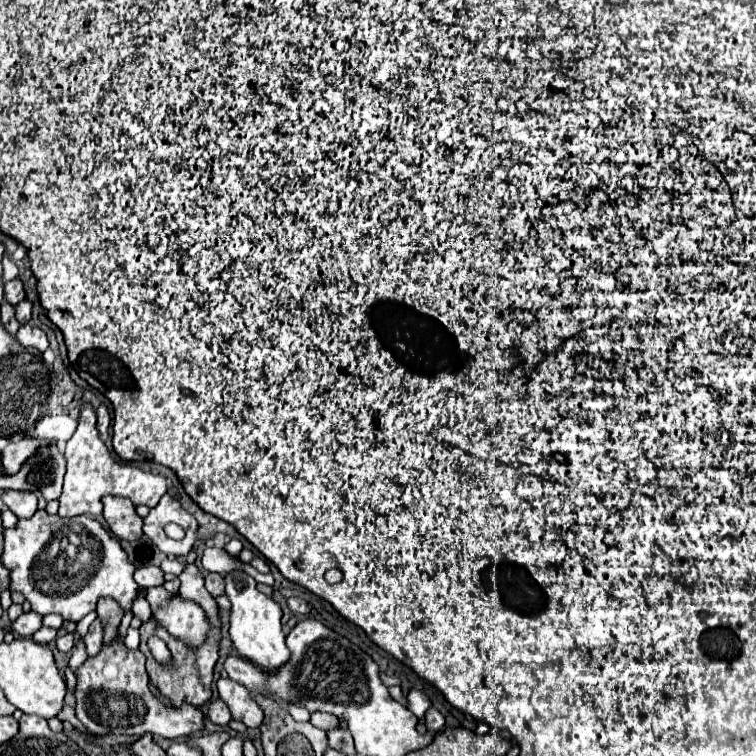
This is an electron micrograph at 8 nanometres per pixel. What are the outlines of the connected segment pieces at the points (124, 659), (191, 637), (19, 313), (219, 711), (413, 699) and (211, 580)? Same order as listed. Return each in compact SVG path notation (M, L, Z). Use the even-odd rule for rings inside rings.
M119 634L111 644L103 644L97 656L91 656L75 670L75 712L77 718L93 734L159 734L163 738L185 738L203 728L203 714L199 708L183 704L173 708L155 696L149 688L149 676L145 672L145 656L141 650L129 650Z
M163 586L149 588L145 594L157 622L167 628L173 636L181 638L185 644L195 648L205 640L207 620L205 612L199 610L197 604L179 600L177 594L167 592Z
M21 300L15 306L15 318L19 320L19 324L27 324L31 318L31 302L29 300Z
M213 700L211 706L209 706L209 714L207 716L209 716L211 722L221 724L221 726L229 724L229 720L231 720L231 712L229 712L229 708L227 708L227 704L223 700Z
M413 688L407 698L409 698L409 706L407 706L407 708L413 710L417 718L423 718L425 712L431 708L431 700L429 700L421 690L415 690L415 688Z
M207 574L207 576L205 576L205 586L207 586L207 590L209 590L209 594L211 594L213 598L225 594L225 580L223 580L223 576Z

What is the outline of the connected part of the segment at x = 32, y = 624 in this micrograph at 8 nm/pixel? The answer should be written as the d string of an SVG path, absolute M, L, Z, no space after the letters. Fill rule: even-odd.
M29 610L29 612L21 614L21 616L9 626L9 630L13 630L17 636L29 638L29 636L33 636L33 632L37 632L37 630L43 626L41 620L43 620L43 618L41 618L37 612Z

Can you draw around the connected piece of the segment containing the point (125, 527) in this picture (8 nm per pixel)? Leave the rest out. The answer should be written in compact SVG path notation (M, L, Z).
M103 496L103 518L111 532L121 540L137 540L143 536L143 520L137 516L133 502L127 498Z

